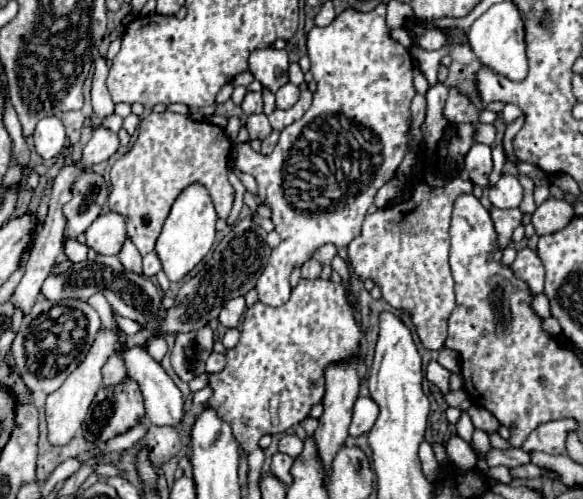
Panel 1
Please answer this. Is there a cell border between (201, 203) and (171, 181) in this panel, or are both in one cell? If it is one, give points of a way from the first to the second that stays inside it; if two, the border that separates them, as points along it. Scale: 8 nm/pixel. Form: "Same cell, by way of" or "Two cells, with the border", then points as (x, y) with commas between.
Two cells, with the border (155, 251), (156, 241), (162, 232), (162, 227), (168, 218), (176, 197), (190, 183), (199, 181), (206, 186), (219, 218)

